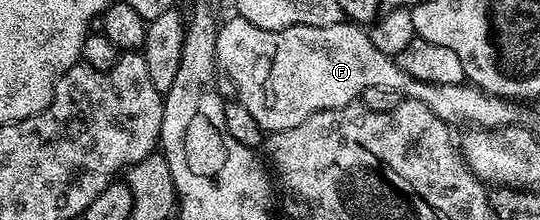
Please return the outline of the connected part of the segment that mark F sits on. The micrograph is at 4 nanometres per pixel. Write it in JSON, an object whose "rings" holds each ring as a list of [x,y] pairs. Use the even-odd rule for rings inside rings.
{"rings":[[[231,16],[218,28],[216,68],[218,89],[227,99],[236,99],[240,104],[244,104],[244,108],[252,112],[256,124],[260,124],[266,132],[296,128],[296,124],[304,124],[304,120],[308,120],[308,116],[316,112],[335,110],[357,103],[364,88],[395,90],[432,108],[432,112],[441,122],[454,128],[463,125],[462,127],[479,130],[499,130],[505,126],[513,126],[519,121],[519,105],[515,101],[486,94],[477,86],[469,84],[428,84],[408,77],[391,55],[380,52],[380,48],[372,44],[369,33],[361,25],[349,20],[327,26],[289,26],[283,30],[265,30],[256,28],[256,24],[248,24],[248,20]]]}

